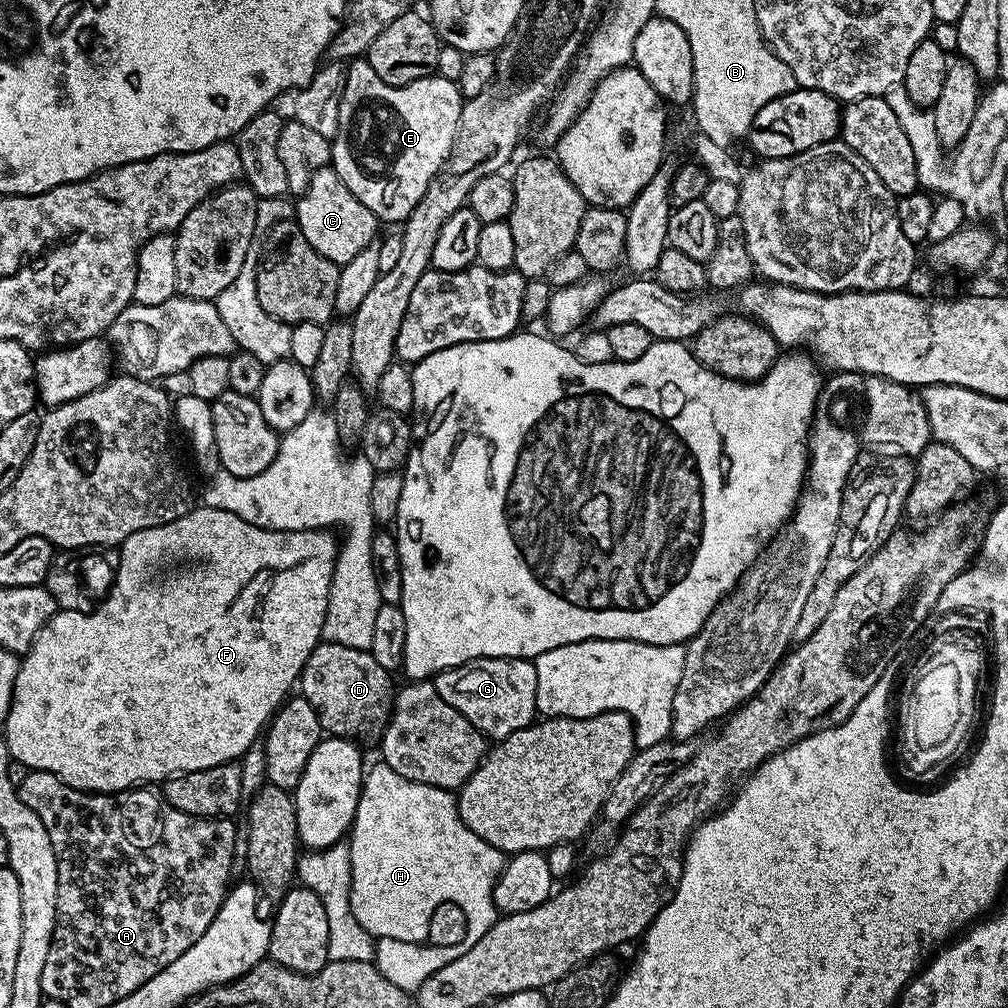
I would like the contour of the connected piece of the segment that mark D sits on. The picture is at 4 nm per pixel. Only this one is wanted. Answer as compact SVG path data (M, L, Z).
M321 642L310 654L310 658L306 658L304 668L300 671L298 692L306 702L310 702L310 706L314 706L320 727L325 733L347 737L349 734L356 734L352 732L360 732L363 728L370 727L375 720L385 719L394 696L392 679L385 668L374 662L371 652L363 648L347 648L341 644Z

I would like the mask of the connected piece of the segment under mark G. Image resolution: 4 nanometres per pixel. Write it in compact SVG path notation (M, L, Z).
M531 659L471 660L457 668L439 672L434 678L434 683L438 694L442 694L442 702L454 706L454 710L458 710L458 714L462 714L466 722L470 722L493 741L505 740L510 734L530 726L537 719L538 674Z

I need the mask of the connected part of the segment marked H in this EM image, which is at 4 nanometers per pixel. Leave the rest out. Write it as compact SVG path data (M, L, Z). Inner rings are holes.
M383 762L369 767L364 773L364 785L358 798L358 810L354 814L354 822L350 829L347 846L350 850L350 866L352 867L352 881L350 882L350 910L354 910L354 918L365 928L373 938L398 938L398 942L414 942L423 944L427 941L427 931L430 925L430 916L441 905L445 897L438 894L432 887L443 881L450 884L446 899L456 903L456 898L464 890L464 832L456 832L452 824L444 824L444 796L449 792L447 788L435 788L429 784L419 784L410 778L402 778L390 766Z

